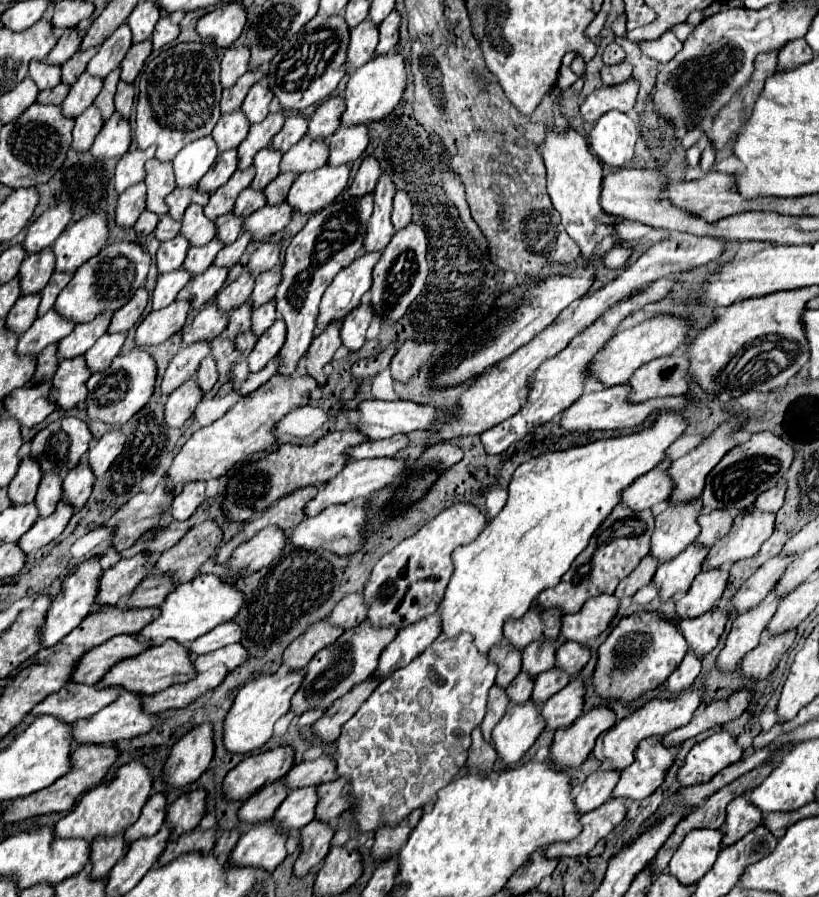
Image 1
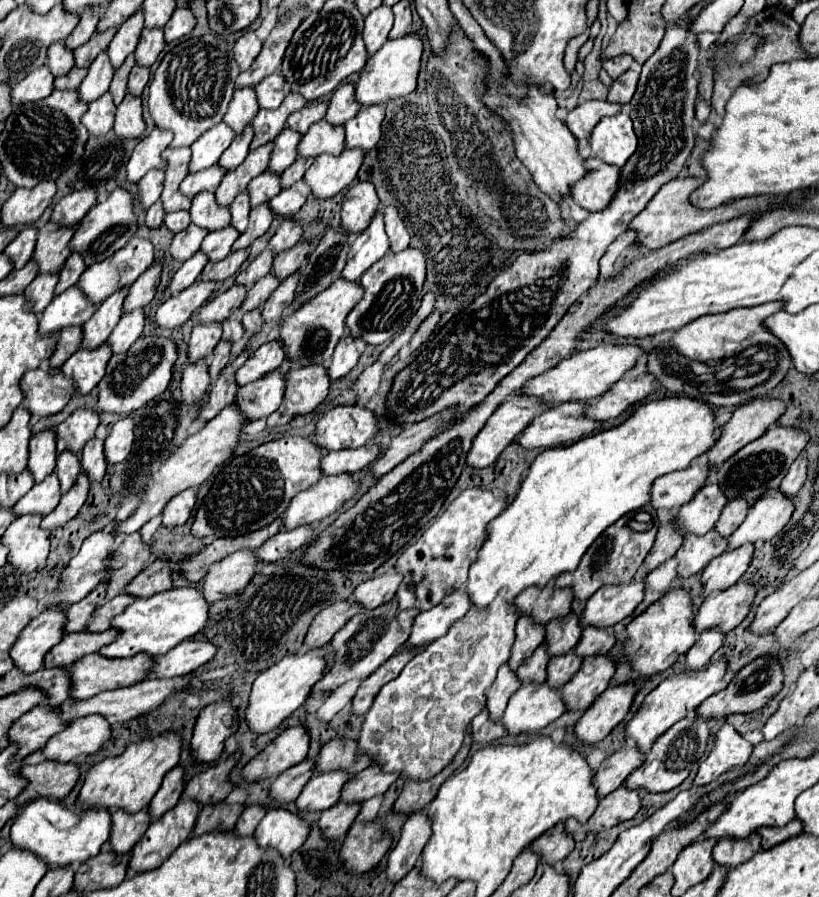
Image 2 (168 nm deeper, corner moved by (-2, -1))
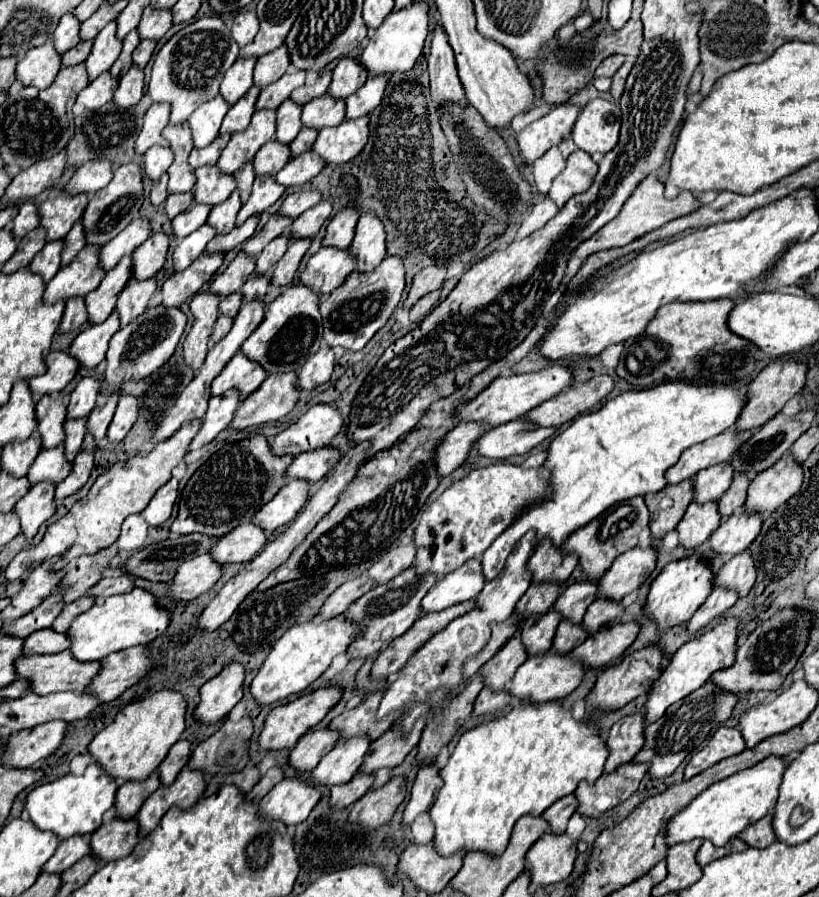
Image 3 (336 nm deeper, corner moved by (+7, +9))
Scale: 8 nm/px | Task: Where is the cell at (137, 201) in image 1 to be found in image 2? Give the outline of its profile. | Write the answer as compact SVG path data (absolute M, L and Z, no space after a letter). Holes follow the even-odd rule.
M164 169L148 171L148 175L144 175L138 181L140 199L142 199L144 209L148 209L150 205L154 205L160 199L160 195L162 195L162 181L164 181Z

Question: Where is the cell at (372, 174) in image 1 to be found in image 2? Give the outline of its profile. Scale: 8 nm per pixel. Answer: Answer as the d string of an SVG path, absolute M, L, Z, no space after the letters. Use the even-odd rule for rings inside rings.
M372 183L352 185L350 189L346 189L342 201L342 227L346 227L350 235L362 233L370 225L378 203L380 201Z

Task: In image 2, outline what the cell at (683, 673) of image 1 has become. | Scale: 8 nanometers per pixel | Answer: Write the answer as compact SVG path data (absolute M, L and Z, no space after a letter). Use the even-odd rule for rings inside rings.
M718 627L706 629L704 633L698 635L696 643L692 645L692 649L686 653L686 665L690 671L698 671L702 667L706 667L706 663L710 663L712 655L720 649L724 641L724 633Z

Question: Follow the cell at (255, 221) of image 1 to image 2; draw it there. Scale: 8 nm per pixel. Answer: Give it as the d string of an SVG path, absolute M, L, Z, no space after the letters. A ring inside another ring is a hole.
M298 181L294 183L294 187L282 189L274 199L270 199L270 207L276 215L284 215L284 217L292 217L294 213L298 213L298 209L304 205L304 201L310 197L310 187L306 187L306 183Z

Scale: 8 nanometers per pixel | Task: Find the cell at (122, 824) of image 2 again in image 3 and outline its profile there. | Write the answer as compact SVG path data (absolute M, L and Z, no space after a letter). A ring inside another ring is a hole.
M157 771L149 775L145 781L135 781L135 783L123 783L117 789L115 795L115 817L119 819L131 819L137 815L145 799L159 787L159 775Z

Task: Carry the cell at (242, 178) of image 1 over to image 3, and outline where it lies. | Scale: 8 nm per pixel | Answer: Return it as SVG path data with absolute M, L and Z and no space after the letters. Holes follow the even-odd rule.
M257 111L245 129L245 133L237 133L227 143L227 149L221 153L217 167L221 173L233 175L239 167L249 163L255 153L273 139L275 135L275 111Z

